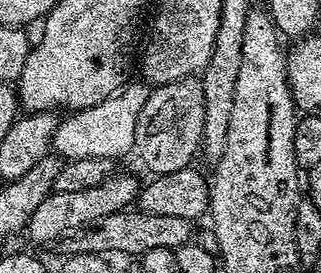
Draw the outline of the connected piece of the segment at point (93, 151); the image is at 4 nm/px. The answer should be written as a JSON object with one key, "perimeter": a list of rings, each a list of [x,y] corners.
{"perimeter":[[[142,81],[133,82],[124,85],[123,89],[113,96],[101,100],[101,104],[93,104],[93,108],[68,113],[62,119],[61,142],[63,138],[64,155],[62,154],[62,157],[64,159],[109,158],[118,160],[122,154],[130,155],[134,151],[134,129],[149,90]]]}

